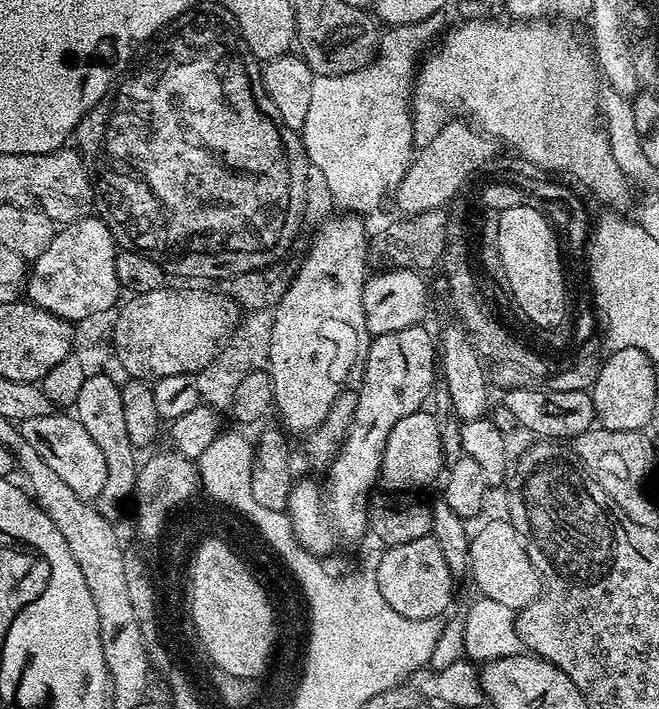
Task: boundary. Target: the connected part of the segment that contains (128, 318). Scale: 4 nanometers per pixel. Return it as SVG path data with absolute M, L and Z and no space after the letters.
M165 286L141 296L133 295L129 299L132 301L119 309L110 343L115 359L120 359L131 379L155 382L170 374L197 374L215 364L217 356L229 343L224 336L226 324L230 324L224 322L224 304L228 297L204 288L179 292Z

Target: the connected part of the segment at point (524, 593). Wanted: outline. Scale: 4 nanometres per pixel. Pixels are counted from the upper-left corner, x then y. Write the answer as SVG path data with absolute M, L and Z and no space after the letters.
M507 518L492 520L489 524L482 525L476 533L471 533L468 571L470 580L476 583L476 592L481 597L493 599L499 605L515 610L533 604L542 591L542 581L534 562L530 562L524 537Z

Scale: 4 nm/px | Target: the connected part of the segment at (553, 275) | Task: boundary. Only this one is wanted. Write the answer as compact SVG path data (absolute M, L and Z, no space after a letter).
M518 205L509 206L498 218L498 230L497 230L497 246L498 252L498 267L505 271L506 281L509 282L510 290L512 291L514 302L522 308L523 313L530 318L531 322L534 322L535 326L542 327L543 325L559 324L560 318L563 316L563 295L568 291L567 285L564 284L564 264L560 261L560 246L562 250L562 244L556 241L556 236L552 233L552 228L548 225L548 220L543 216L544 212L539 208L533 208L532 205Z

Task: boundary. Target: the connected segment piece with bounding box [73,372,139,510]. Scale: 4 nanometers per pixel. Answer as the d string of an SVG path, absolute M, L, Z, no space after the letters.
M103 372L85 377L81 393L73 404L76 419L82 423L87 434L102 450L102 456L106 458L106 481L98 498L99 505L106 510L118 505L127 497L129 499L135 493L136 479L139 476L136 449L130 442L130 434L127 433L121 385L116 384L108 375L109 373Z

